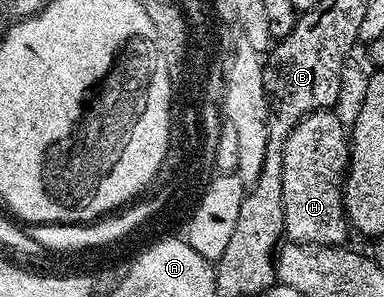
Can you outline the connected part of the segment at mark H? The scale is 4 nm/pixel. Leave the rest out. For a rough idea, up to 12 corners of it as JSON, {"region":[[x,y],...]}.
{"region":[[331,109],[283,142],[283,229],[343,245],[349,131]]}

